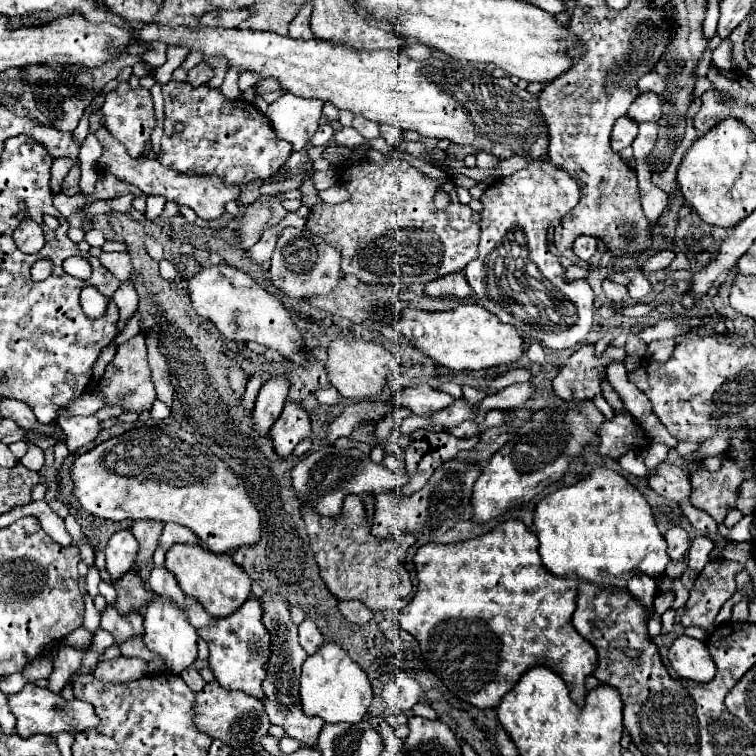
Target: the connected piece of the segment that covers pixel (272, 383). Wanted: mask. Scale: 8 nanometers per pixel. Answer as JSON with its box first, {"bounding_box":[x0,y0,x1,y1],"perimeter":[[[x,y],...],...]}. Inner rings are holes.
{"bounding_box":[254,372,290,434],"perimeter":[[[278,372],[274,378],[262,384],[254,406],[254,426],[258,432],[268,434],[270,426],[278,420],[284,408],[288,390],[290,390],[290,382],[284,372]]]}

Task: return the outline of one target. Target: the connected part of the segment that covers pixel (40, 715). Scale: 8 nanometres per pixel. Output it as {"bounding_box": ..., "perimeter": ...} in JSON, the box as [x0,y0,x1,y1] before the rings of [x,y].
{"bounding_box":[8,682,98,738],"perimeter":[[[28,682],[18,694],[8,696],[10,700],[10,710],[16,716],[16,732],[22,738],[28,738],[32,734],[58,734],[62,730],[72,730],[72,732],[84,732],[90,730],[92,726],[98,724],[98,718],[94,714],[94,708],[82,700],[72,700],[66,702],[60,694],[54,694],[50,688],[40,688],[32,682]]]}

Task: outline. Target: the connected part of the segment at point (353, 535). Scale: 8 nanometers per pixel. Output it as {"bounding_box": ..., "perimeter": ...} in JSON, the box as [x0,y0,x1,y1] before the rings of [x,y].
{"bounding_box":[302,494,416,612],"perimeter":[[[354,494],[346,498],[342,506],[342,518],[338,518],[338,522],[334,522],[334,518],[320,518],[310,510],[310,506],[302,506],[302,516],[312,552],[320,568],[320,576],[338,600],[360,600],[372,612],[402,606],[404,598],[412,592],[412,580],[406,570],[406,560],[410,548],[416,542],[416,536],[406,532],[400,536],[376,538],[372,534],[372,494]]]}

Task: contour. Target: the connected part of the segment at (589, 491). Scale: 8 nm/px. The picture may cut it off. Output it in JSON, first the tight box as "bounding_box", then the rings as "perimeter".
{"bounding_box":[534,468,670,588],"perimeter":[[[596,468],[584,480],[574,486],[560,488],[542,500],[534,508],[534,532],[540,540],[542,564],[562,578],[582,578],[598,586],[616,586],[626,588],[628,578],[638,570],[650,576],[664,572],[670,562],[666,554],[666,540],[660,534],[652,508],[644,494],[630,484],[630,480],[614,470]]]}

